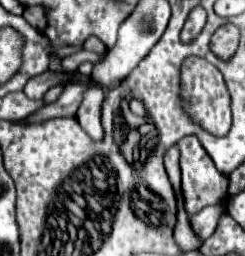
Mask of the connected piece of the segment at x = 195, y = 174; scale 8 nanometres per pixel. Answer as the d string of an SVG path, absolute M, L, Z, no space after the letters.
M196 135L178 141L182 195L186 213L198 213L208 205L208 181L228 181L228 175L218 173L210 155L202 149Z

